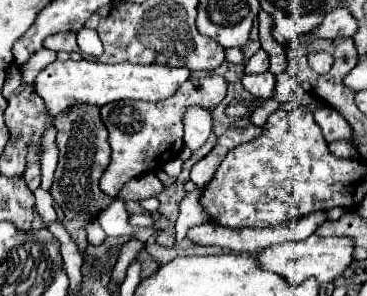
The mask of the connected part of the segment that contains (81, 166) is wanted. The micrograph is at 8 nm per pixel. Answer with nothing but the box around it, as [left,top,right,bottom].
[50,107,112,271]

